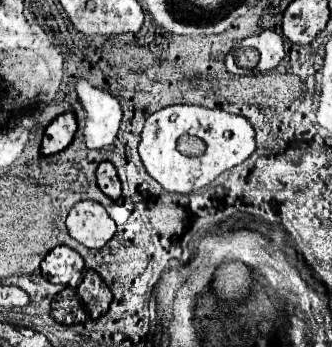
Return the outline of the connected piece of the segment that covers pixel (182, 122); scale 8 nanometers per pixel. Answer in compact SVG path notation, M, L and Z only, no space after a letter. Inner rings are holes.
M170 105L146 119L142 139L138 145L140 159L152 179L156 179L166 191L190 193L206 187L224 171L240 165L256 151L256 131L242 115L232 115L222 109L206 109L196 105ZM182 135L196 135L206 141L206 153L200 157L184 157L176 149L176 141Z

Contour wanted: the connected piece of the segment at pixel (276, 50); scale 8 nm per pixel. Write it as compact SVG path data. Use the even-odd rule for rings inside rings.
M262 31L250 35L240 45L254 47L260 51L260 61L256 65L256 71L270 71L278 67L278 63L284 59L284 37L276 31Z

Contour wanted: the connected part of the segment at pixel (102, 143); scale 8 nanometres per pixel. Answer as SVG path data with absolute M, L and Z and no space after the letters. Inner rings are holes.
M78 81L76 91L88 115L84 129L86 145L90 149L108 147L116 139L122 119L122 107L118 99L102 89L92 87L88 81Z

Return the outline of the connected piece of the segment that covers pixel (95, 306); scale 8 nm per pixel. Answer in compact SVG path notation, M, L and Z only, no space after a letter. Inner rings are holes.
M94 269L86 271L86 275L80 283L78 297L82 299L86 311L90 313L92 319L102 317L108 311L110 301L112 301L112 293L110 293L108 285L102 281L102 277Z

